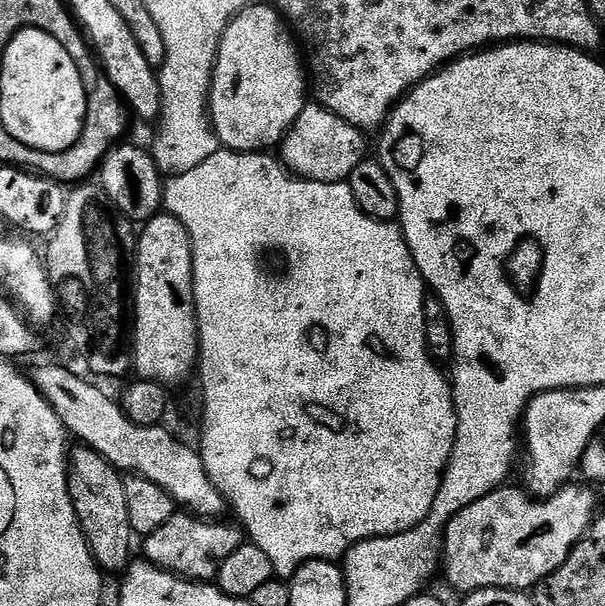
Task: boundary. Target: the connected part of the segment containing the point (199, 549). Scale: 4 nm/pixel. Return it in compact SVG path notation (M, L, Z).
M176 514L172 518L168 518L168 522L164 522L164 526L160 526L160 530L145 537L145 559L154 567L162 568L165 572L173 573L175 576L183 577L191 582L213 581L217 577L224 558L228 558L228 554L235 552L244 542L243 533L237 527L234 529L230 524L218 523L222 522L215 522L210 518L199 518L193 514Z

